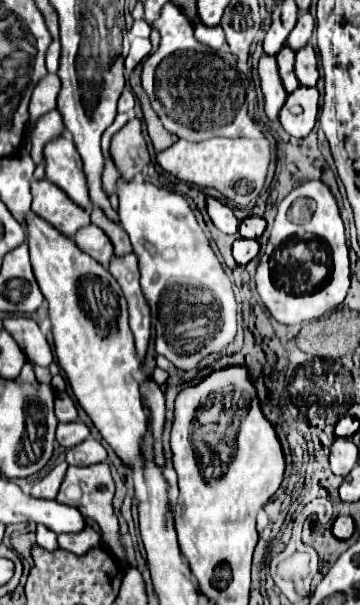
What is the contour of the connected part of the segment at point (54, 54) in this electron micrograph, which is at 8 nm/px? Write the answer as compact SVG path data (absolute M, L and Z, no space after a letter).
M51 45L47 49L47 69L49 69L49 73L57 73L57 69L59 69L59 57L61 57L61 47Z

